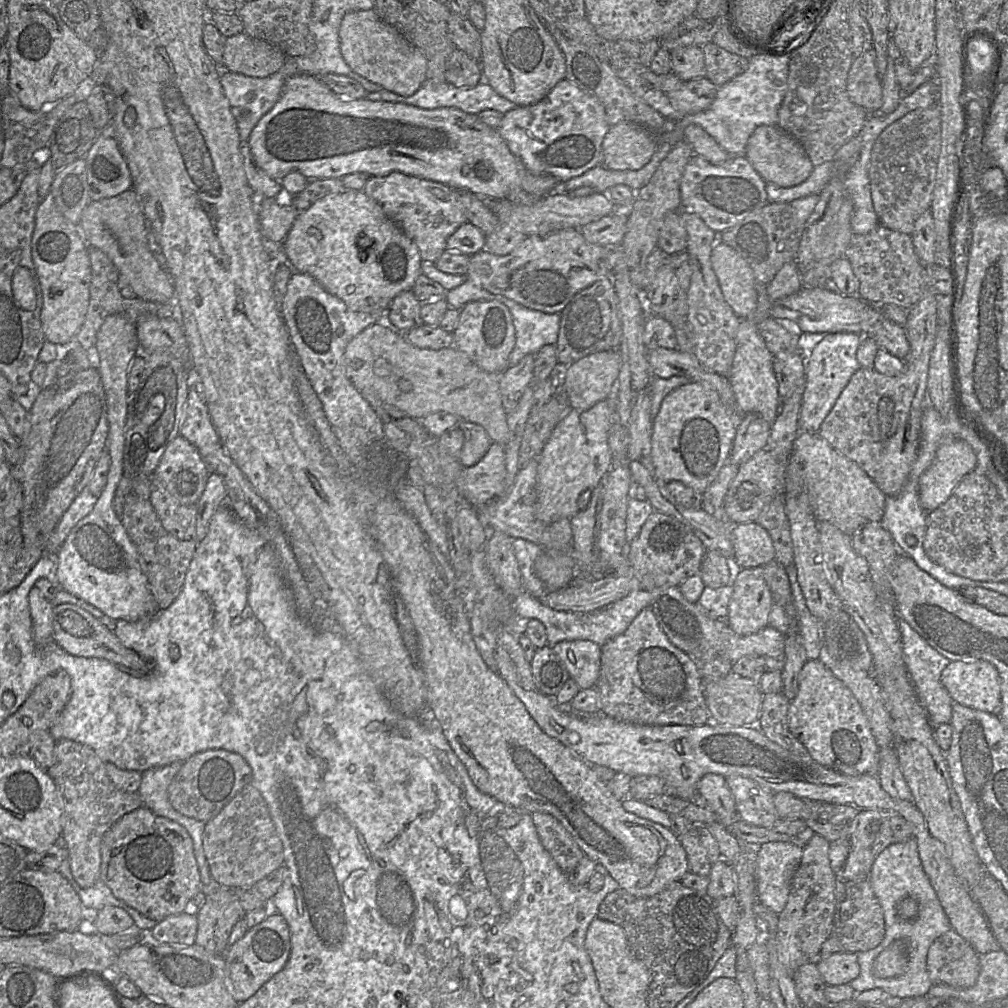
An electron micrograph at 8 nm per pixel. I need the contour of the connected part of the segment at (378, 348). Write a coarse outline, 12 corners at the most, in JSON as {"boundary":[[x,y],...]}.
{"boundary":[[387,323],[356,335],[345,374],[416,420],[447,412],[510,439],[501,374]]}

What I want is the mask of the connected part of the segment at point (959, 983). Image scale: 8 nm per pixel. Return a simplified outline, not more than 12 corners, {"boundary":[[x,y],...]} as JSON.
{"boundary":[[954,929],[933,941],[934,984],[972,987],[979,954]]}

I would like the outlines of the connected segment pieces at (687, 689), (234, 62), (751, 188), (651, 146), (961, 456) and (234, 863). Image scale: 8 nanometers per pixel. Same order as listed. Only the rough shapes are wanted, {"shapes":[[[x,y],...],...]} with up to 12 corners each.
{"shapes":[[[650,608],[601,646],[599,713],[638,725],[712,716],[697,662]],[[241,32],[226,39],[221,68],[263,78],[287,55]],[[694,155],[682,208],[720,235],[768,203],[745,155]],[[632,122],[612,127],[603,166],[639,170],[659,138]],[[947,439],[920,476],[920,506],[937,509],[976,465],[969,443]],[[246,785],[205,824],[215,886],[252,888],[284,849]]]}

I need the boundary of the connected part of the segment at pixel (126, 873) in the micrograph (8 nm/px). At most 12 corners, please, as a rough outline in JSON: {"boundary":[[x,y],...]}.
{"boundary":[[144,805],[105,833],[100,879],[156,922],[202,889],[193,840]]}

